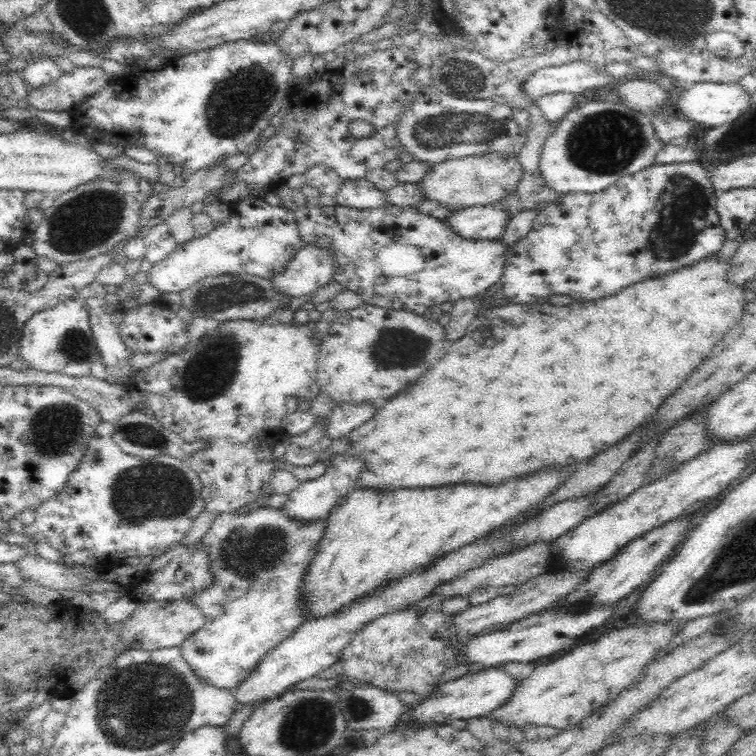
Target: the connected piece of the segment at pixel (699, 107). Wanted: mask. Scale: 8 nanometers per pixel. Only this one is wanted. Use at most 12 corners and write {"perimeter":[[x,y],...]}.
{"perimeter":[[693,83],[678,110],[718,128],[738,120],[751,95],[738,83]]}

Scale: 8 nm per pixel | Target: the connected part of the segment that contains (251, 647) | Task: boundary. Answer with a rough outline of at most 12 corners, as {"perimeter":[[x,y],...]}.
{"perimeter":[[220,513],[182,657],[235,690],[310,611],[327,517]]}

